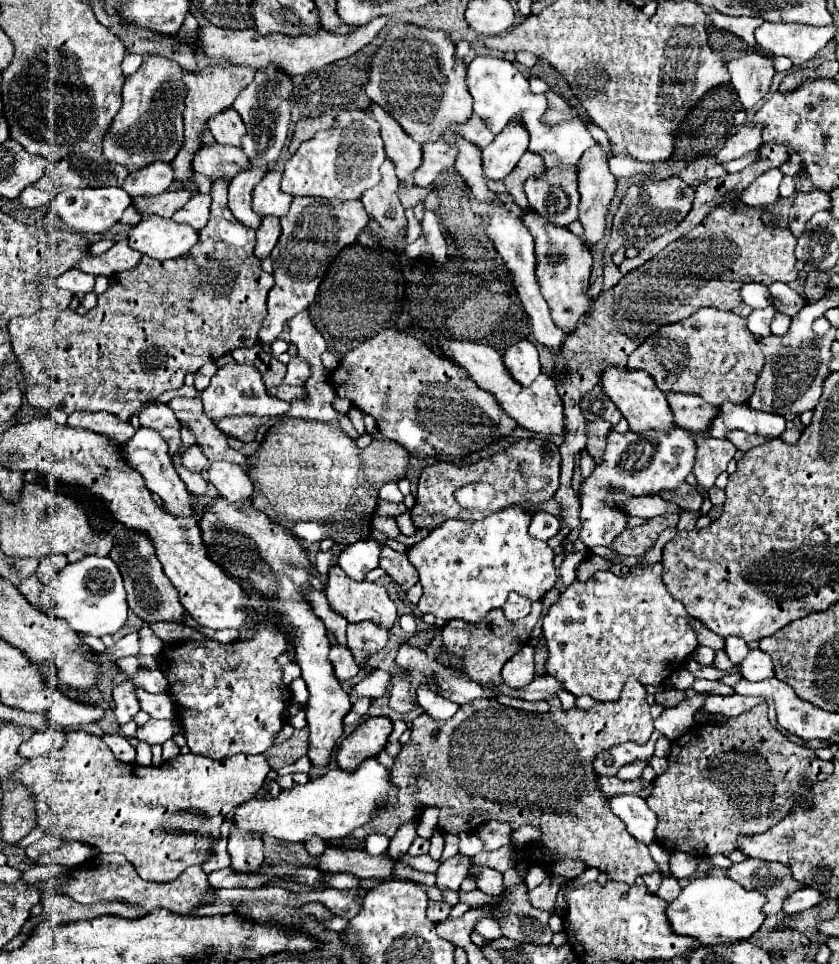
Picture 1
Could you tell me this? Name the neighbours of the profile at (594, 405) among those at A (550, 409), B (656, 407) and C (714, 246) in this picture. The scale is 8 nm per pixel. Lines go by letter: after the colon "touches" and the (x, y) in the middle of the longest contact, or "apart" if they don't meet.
A: apart
B: touches (612, 400)
C: touches (582, 399)

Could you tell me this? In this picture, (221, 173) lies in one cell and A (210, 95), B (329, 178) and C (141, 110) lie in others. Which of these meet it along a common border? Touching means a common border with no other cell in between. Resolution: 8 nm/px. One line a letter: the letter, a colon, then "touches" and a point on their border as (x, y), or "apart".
A: touches (195, 158)
B: apart
C: apart

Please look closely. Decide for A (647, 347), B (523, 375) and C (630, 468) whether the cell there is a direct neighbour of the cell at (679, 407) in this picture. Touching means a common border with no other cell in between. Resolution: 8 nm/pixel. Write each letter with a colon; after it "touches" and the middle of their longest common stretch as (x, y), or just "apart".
A: touches (694, 395)
B: apart
C: touches (687, 429)

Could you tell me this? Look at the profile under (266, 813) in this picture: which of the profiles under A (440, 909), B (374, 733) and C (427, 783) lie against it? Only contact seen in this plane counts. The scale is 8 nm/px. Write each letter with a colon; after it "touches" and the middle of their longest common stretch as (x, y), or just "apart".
A: apart
B: touches (358, 768)
C: touches (378, 806)

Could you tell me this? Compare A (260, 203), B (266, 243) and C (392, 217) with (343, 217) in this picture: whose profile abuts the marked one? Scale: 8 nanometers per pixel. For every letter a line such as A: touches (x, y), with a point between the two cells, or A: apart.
A: touches (288, 208)
B: touches (278, 238)
C: touches (364, 207)

